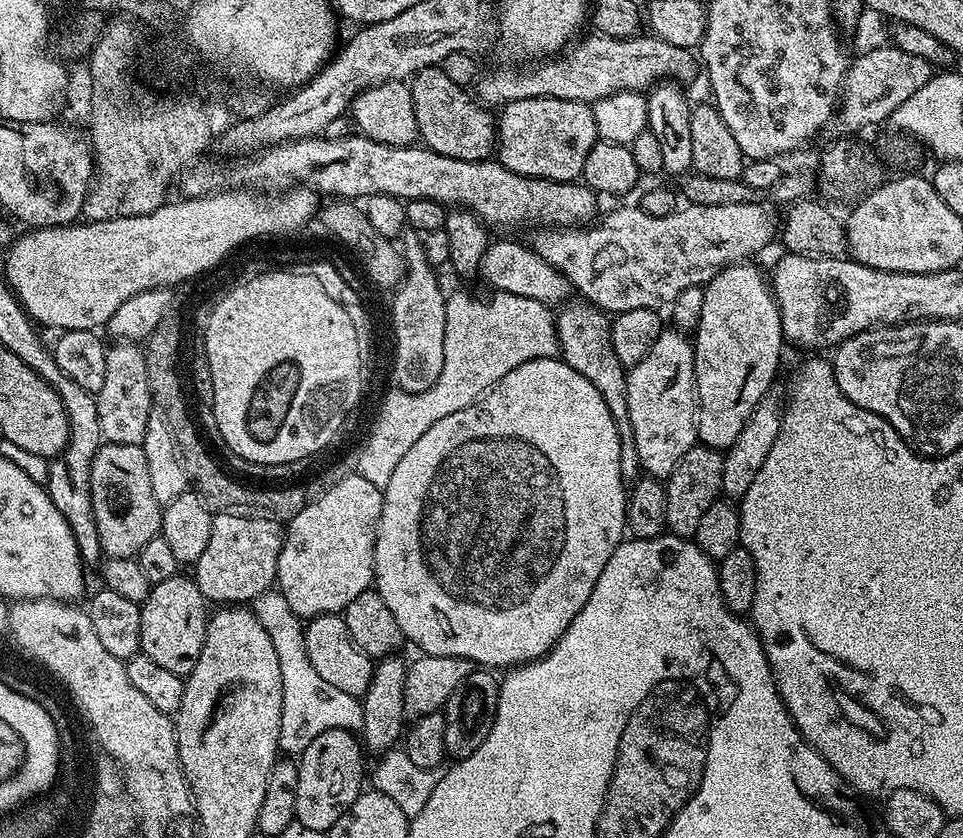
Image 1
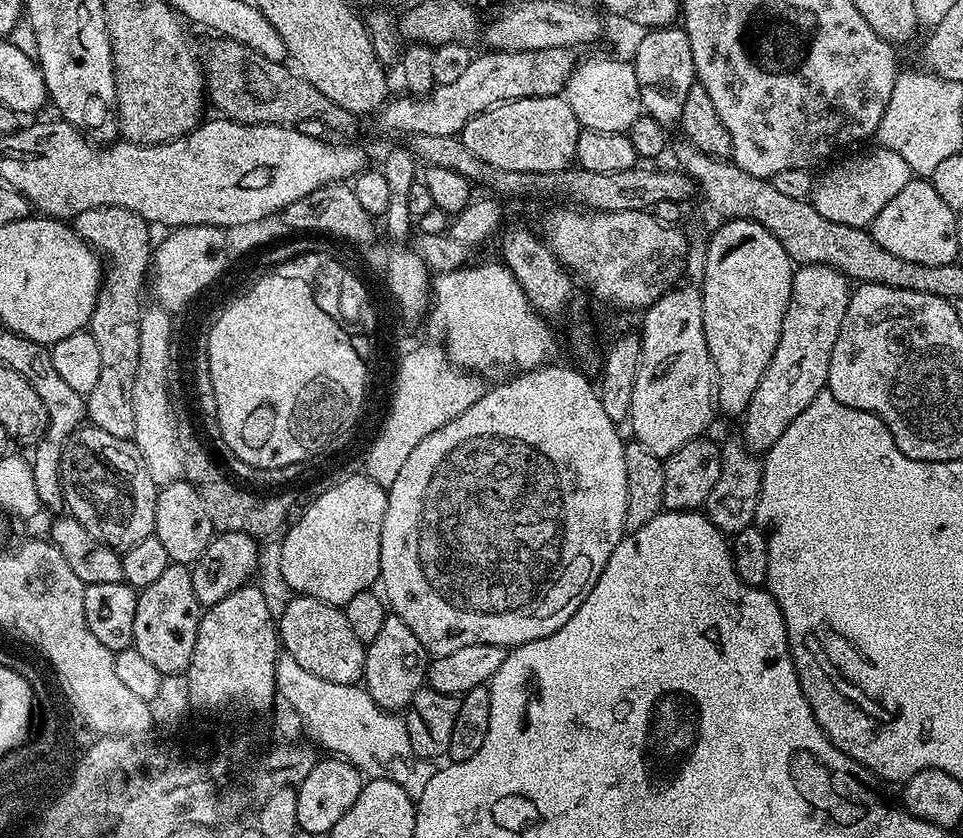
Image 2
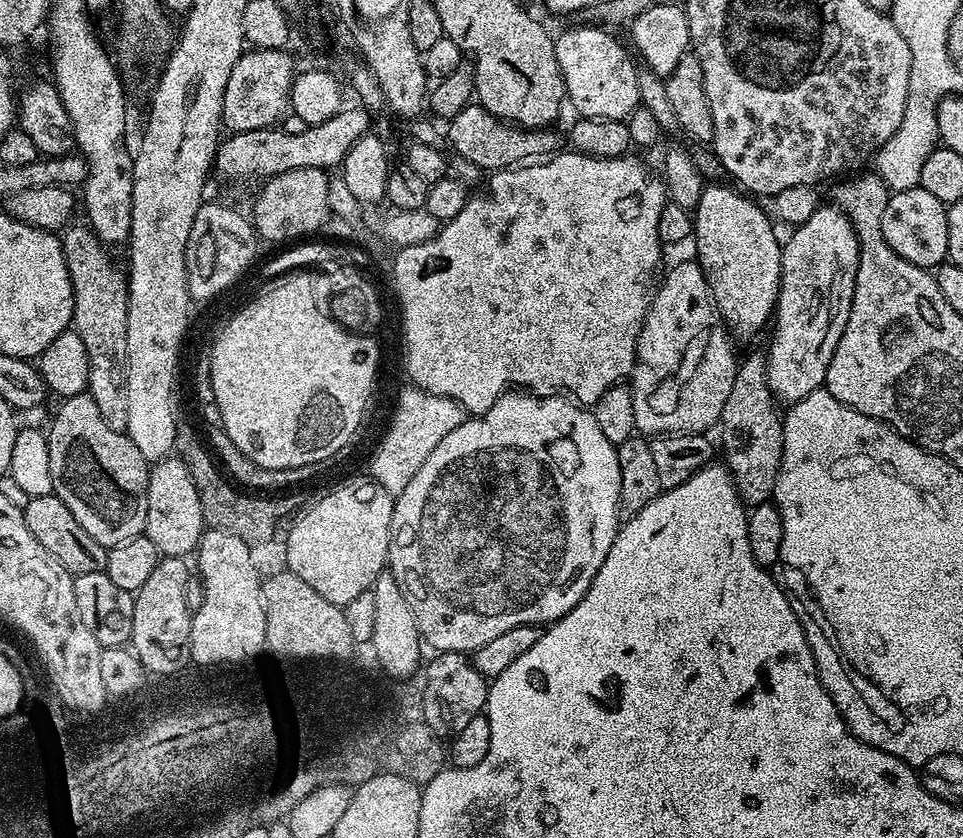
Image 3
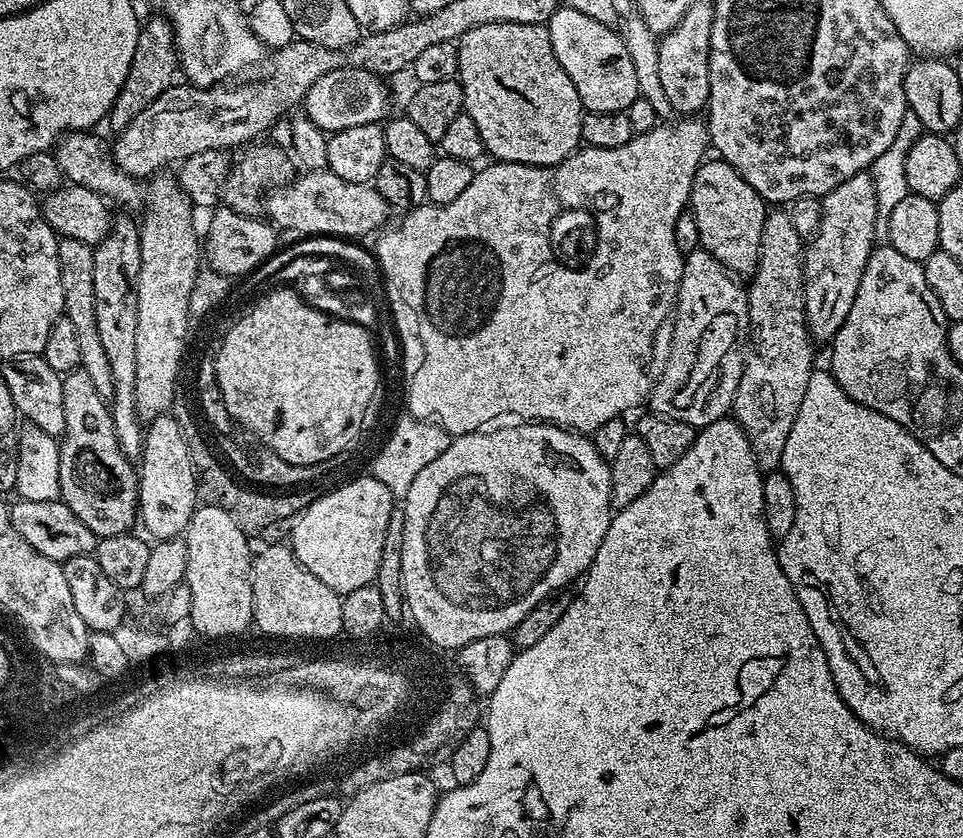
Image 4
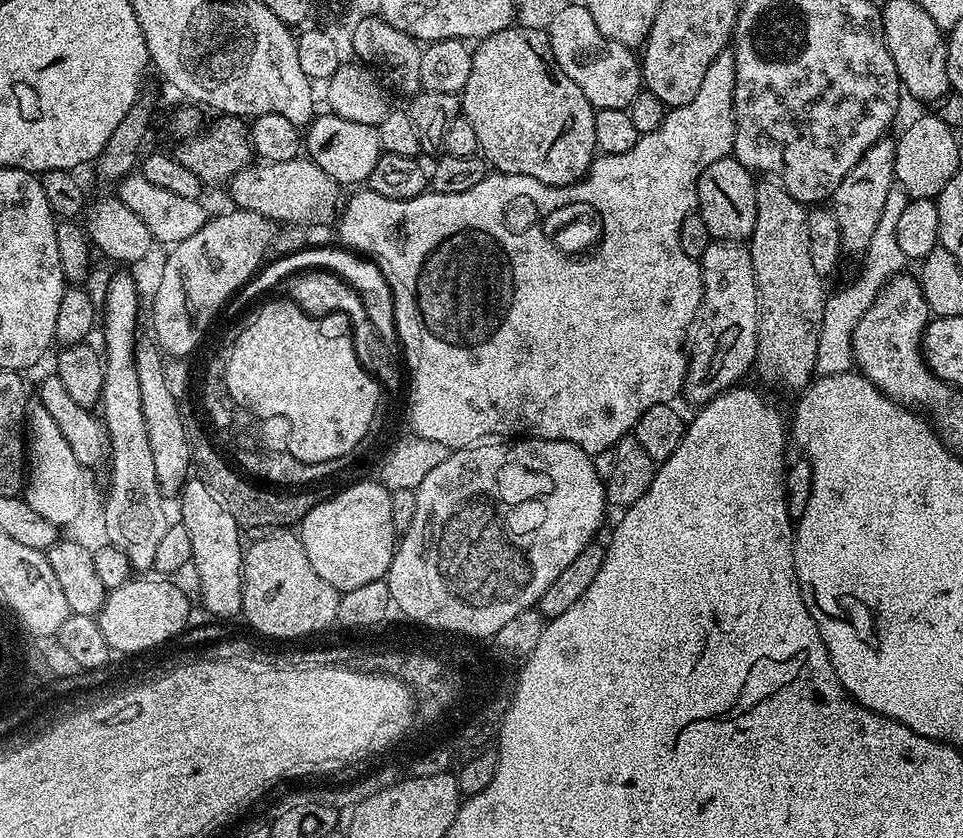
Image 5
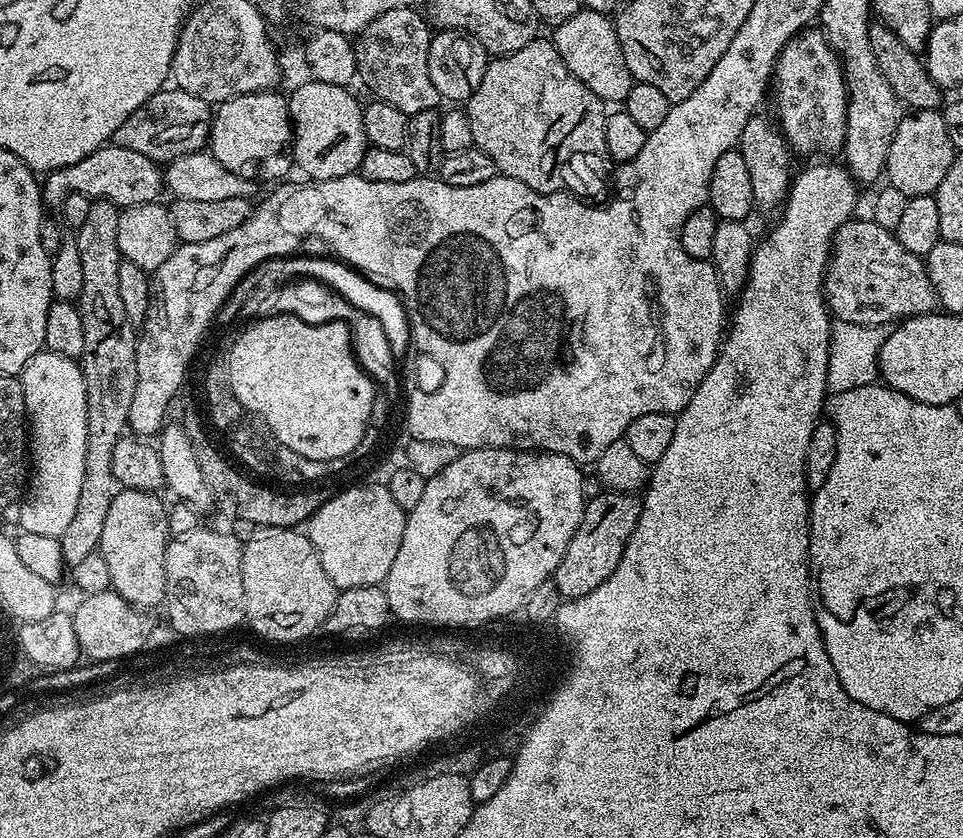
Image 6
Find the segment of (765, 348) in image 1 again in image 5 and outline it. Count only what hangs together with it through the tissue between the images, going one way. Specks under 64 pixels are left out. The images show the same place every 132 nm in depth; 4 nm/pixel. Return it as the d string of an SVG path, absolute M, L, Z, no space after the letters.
M723 156L718 162L710 162L696 179L696 208L713 241L744 242L751 237L756 217L756 180L732 156Z

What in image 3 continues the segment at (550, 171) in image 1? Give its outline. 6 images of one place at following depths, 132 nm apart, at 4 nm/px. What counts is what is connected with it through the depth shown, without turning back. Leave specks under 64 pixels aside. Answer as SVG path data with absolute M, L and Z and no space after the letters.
M468 103L461 112L447 121L447 143L451 151L469 159L481 170L499 170L514 168L522 164L531 164L549 159L561 151L562 144L548 128L521 128L499 120L479 103Z

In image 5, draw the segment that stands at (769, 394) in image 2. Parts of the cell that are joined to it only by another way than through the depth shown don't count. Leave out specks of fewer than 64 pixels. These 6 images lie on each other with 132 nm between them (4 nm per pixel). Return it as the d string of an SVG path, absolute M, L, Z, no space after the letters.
M883 138L874 142L862 158L858 158L858 166L842 178L838 190L830 201L830 210L836 216L840 243L843 251L862 254L870 246L870 238L878 226L878 218L882 218L882 210L886 206L886 198L896 184L896 171L894 170L894 154L896 142L892 138Z

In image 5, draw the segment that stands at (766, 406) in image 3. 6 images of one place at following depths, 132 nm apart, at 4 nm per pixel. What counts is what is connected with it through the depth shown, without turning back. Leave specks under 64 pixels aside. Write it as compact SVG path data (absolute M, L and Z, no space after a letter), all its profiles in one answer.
M756 180L756 217L747 245L756 283L755 371L776 388L808 387L816 371L818 330L826 299L825 281L810 258L809 209L796 201L779 182Z

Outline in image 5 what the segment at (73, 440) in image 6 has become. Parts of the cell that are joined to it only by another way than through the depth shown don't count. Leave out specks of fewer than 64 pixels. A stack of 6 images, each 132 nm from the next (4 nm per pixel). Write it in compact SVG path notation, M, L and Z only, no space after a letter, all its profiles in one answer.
M39 402L29 403L26 408L26 483L22 489L22 499L30 506L30 510L57 526L74 523L84 508L84 476L86 469L78 462L78 458L74 458L74 450L70 450L62 430L58 430L54 418L50 418L46 406Z

